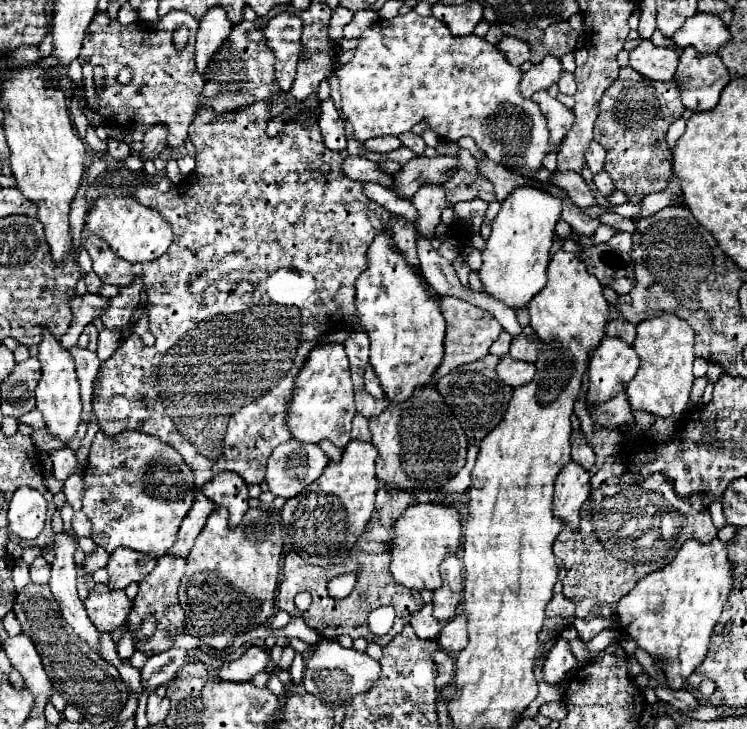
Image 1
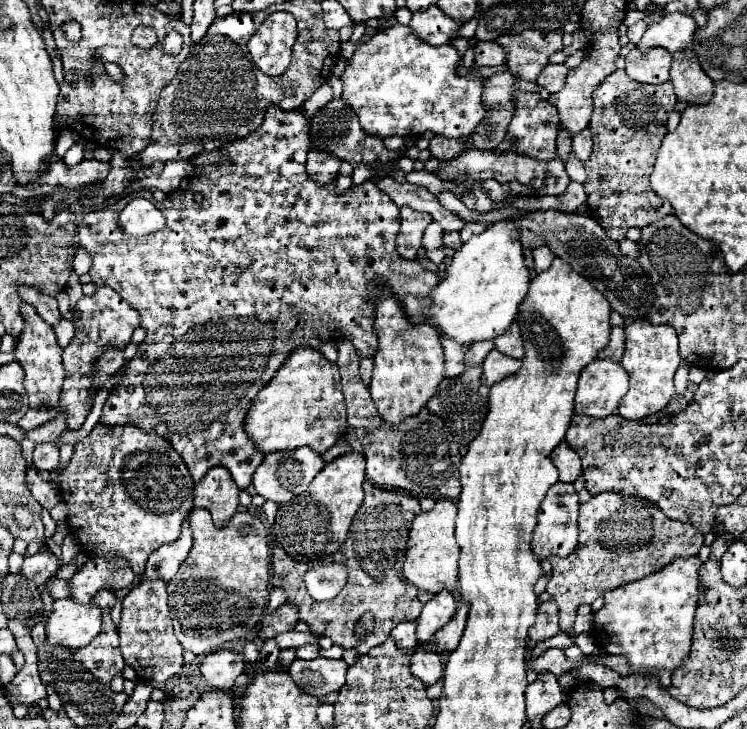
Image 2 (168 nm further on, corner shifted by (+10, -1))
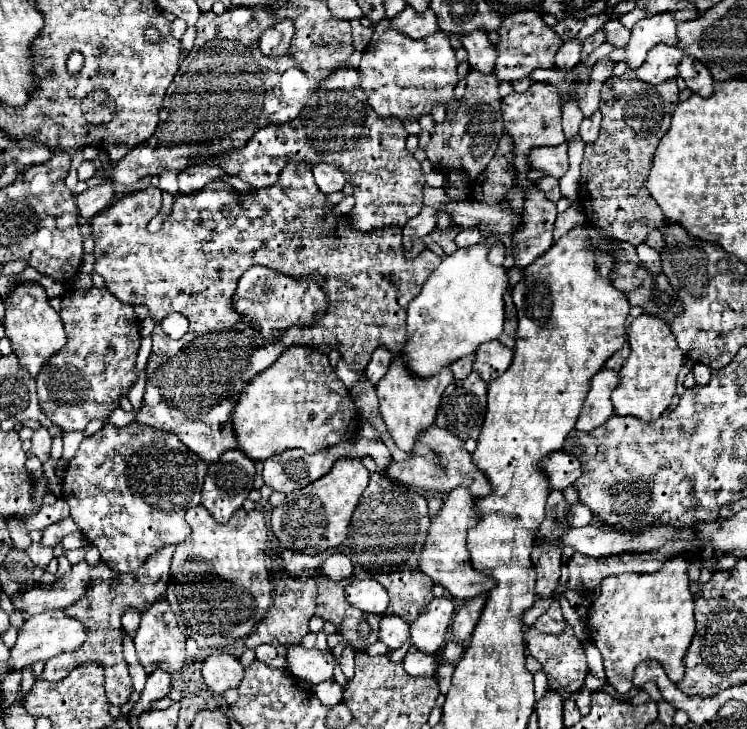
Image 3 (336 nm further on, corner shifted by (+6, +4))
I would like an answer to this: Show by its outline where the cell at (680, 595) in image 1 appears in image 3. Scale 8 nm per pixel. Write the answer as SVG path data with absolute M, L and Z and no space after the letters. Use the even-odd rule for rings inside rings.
M675 556L659 572L619 574L601 582L601 596L587 614L587 630L603 656L607 682L619 694L630 691L633 672L643 660L657 660L671 682L683 678L683 656L695 636L695 604L687 568L689 560Z

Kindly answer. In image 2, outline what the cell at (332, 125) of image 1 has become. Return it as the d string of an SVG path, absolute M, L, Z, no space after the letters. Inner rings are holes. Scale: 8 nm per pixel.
M313 149L307 155L307 173L317 185L331 185L339 177L341 163L333 161L333 157L325 157L325 153L313 153Z

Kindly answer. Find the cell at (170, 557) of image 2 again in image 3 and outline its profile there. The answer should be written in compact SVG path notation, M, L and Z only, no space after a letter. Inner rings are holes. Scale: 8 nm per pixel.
M177 546L161 548L161 552L155 552L136 572L115 572L106 567L104 562L92 566L87 596L67 608L69 616L75 616L81 622L85 622L85 626L89 628L89 636L77 652L61 654L61 656L55 656L53 660L47 660L45 670L39 678L49 680L49 682L59 682L73 668L77 668L77 664L83 664L85 660L97 660L101 664L101 668L105 668L107 700L111 704L119 704L119 706L125 704L129 694L133 692L133 684L131 684L129 667L123 656L123 648L121 648L121 614L127 606L135 606L139 612L143 612L145 608L149 608L153 604L153 600L159 600L165 596L165 588L169 582L169 566L171 566L171 558L173 558L175 548Z

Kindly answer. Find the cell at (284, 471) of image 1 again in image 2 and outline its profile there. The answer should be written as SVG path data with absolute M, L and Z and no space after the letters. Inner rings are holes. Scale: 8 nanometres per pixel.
M293 449L293 451L277 451L271 453L269 457L263 459L263 463L257 467L255 477L253 477L253 485L257 489L259 495L263 495L269 501L275 503L285 503L291 501L293 497L301 495L303 491L307 491L309 483L315 479L315 475L325 467L325 461L319 453L313 453L311 449Z

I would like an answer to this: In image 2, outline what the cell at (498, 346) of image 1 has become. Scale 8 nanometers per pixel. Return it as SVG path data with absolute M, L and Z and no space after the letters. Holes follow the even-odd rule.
M479 341L477 345L471 345L465 353L465 367L473 367L473 365L481 365L483 359L487 357L487 353L493 349L493 341Z

